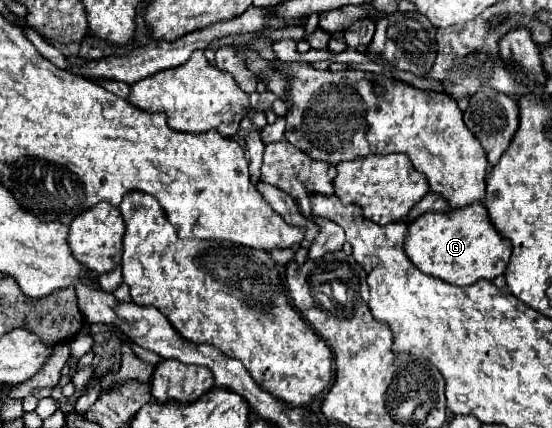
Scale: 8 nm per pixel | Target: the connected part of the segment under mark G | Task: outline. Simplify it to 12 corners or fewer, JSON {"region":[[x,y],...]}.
{"region":[[482,202],[408,224],[408,258],[470,286],[506,270],[510,242]]}

